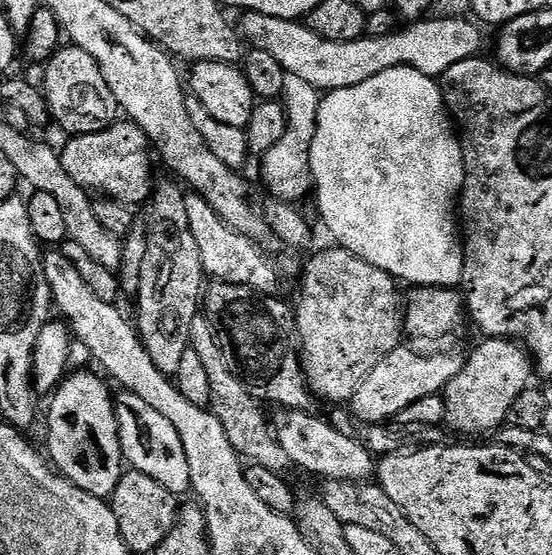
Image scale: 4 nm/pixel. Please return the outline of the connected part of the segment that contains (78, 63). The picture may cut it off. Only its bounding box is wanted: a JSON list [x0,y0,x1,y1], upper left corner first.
[40,45,119,136]

